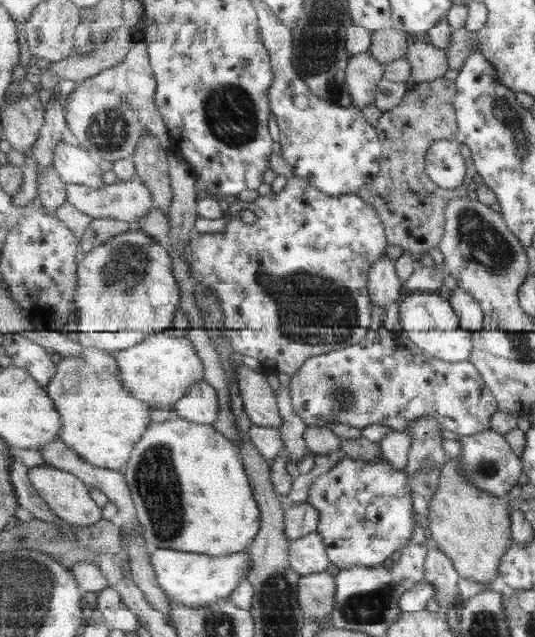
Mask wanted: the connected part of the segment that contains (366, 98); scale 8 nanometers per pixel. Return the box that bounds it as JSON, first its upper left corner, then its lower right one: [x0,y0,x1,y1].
[346,52,385,107]

